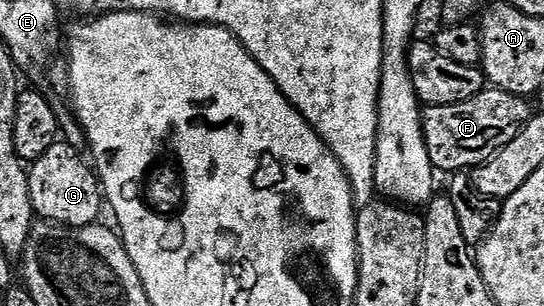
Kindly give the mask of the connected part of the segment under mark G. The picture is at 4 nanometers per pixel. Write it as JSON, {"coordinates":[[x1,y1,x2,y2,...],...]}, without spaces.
{"coordinates":[[59,140,29,167,32,208,39,219,72,228,93,226,99,221,102,206,104,210,102,188,91,163,78,154,75,147]]}

